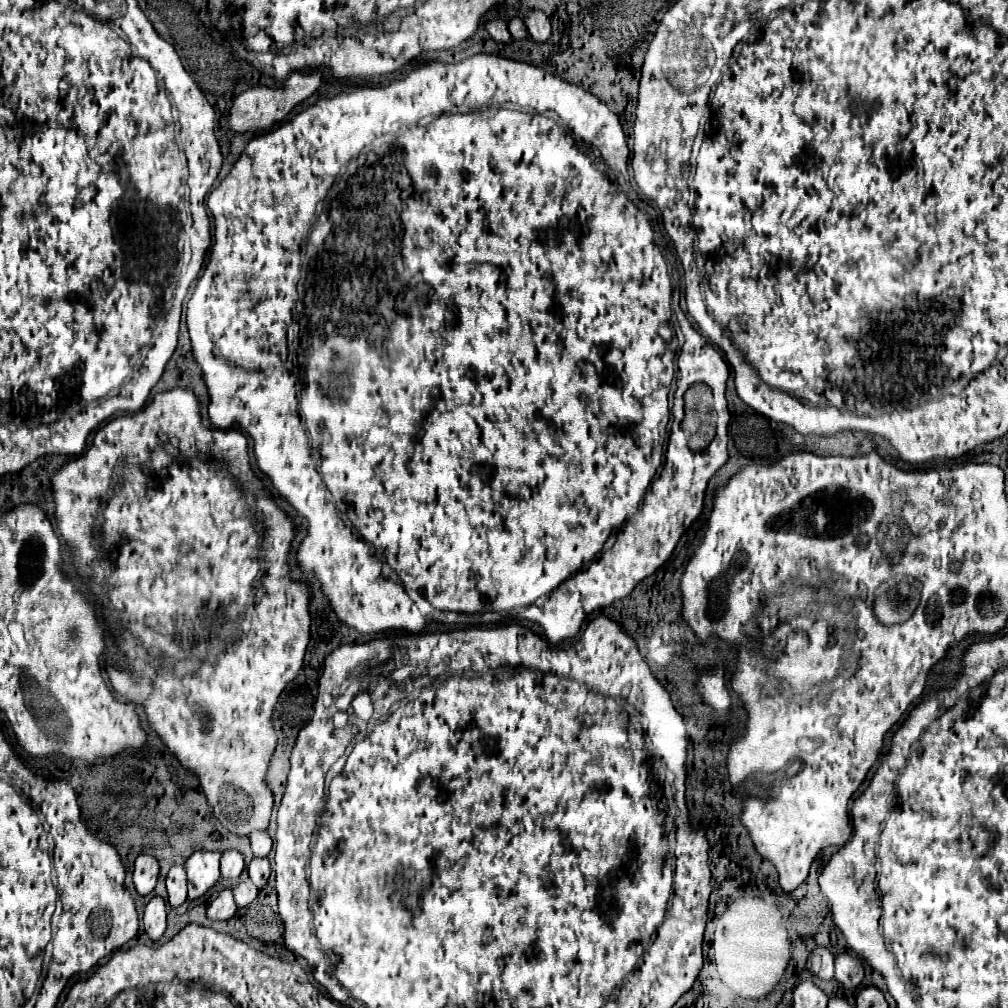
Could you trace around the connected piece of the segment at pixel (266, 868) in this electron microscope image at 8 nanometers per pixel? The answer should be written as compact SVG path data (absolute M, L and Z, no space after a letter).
M266 857L264 859L252 859L252 863L248 865L248 875L250 875L250 881L258 889L264 889L268 883L268 877L270 877L270 861Z

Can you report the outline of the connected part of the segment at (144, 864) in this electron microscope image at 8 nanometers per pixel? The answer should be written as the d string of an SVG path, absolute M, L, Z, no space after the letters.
M138 855L134 861L134 885L140 895L148 895L158 881L158 861L152 855Z

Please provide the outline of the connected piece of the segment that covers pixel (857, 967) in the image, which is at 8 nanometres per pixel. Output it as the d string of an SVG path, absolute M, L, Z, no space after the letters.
M842 953L842 955L836 955L836 975L834 979L842 985L842 989L848 989L848 991L856 991L856 987L860 985L860 981L864 979L864 967L862 967L862 961L858 957L852 957L848 953Z

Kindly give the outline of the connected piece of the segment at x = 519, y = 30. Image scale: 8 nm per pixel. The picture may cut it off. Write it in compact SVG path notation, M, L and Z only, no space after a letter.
M518 17L508 21L508 29L510 29L512 39L516 39L516 41L522 41L522 39L526 39L526 37L528 37L528 29L524 27L524 21L522 21L522 19L518 19Z

